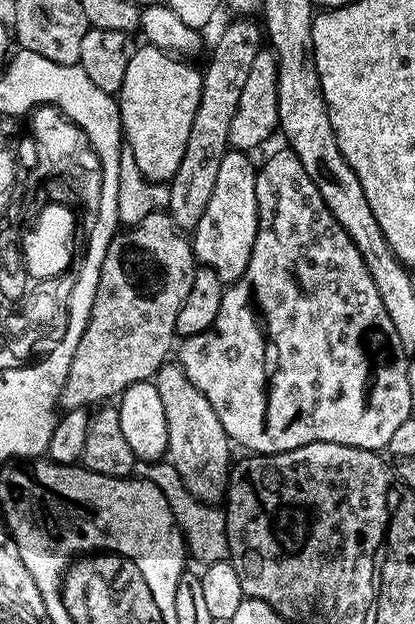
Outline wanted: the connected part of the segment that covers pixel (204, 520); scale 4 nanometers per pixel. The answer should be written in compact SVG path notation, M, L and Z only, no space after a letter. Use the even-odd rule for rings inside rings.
M137 460L132 467L132 476L141 481L152 483L164 496L165 505L171 510L173 521L179 525L181 532L185 538L185 545L189 555L192 555L199 561L200 564L213 564L216 561L224 561L229 556L229 539L226 538L225 516L223 511L211 504L204 504L196 496L190 494L186 490L184 483L181 480L181 475L174 468L171 462L167 461L148 461Z

